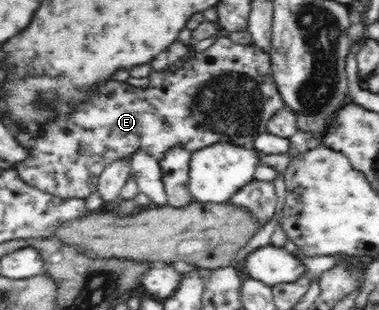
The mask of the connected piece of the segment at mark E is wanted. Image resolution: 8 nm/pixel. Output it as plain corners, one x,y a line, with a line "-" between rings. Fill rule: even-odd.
220,36
216,38
216,42
209,48
206,48
202,52
190,57
183,66
175,71
162,71
162,72
151,72
150,74
150,85
145,89
133,87
129,83
122,83
120,81
110,79
100,86
99,91
91,98
91,101
85,102
80,108
66,121
66,119
58,119
54,126
48,126
48,132
46,136
38,138
38,144
34,145
29,149
30,158
21,165
16,166
19,173
26,178
32,186
37,186
40,190
47,192
48,194
54,195
61,199
78,198
85,199
90,196
92,192
96,191
97,181
99,180
101,170
106,168
106,164
112,162
114,158
120,158
122,154
132,154
138,147
144,148
144,150
150,155
160,157
160,154
166,150
166,148
182,143
188,150
198,150
200,147
209,146
210,144
224,141
232,142
240,146
250,147
253,141
260,136
261,133
267,131
265,129
268,118
272,116
278,110
282,108
284,103
280,100
278,89
274,81
274,74
272,71
272,64
269,55
262,52
252,43
234,43
226,36

